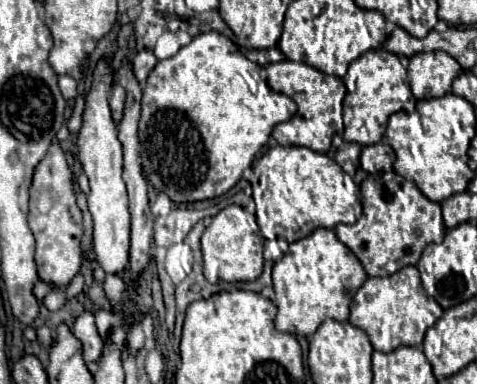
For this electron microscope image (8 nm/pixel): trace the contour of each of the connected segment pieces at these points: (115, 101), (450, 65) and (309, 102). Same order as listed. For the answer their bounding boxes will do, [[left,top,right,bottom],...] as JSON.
[[109,82,125,122],[407,50,459,100],[267,60,347,152]]

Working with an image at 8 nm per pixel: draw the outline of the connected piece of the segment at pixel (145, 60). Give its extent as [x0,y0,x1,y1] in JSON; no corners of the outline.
[133,50,157,84]

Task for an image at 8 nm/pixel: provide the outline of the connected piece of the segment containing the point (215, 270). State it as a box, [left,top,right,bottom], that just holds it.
[201,205,263,284]

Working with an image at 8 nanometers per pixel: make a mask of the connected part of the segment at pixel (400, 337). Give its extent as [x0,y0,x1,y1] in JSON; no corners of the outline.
[349,266,443,352]

